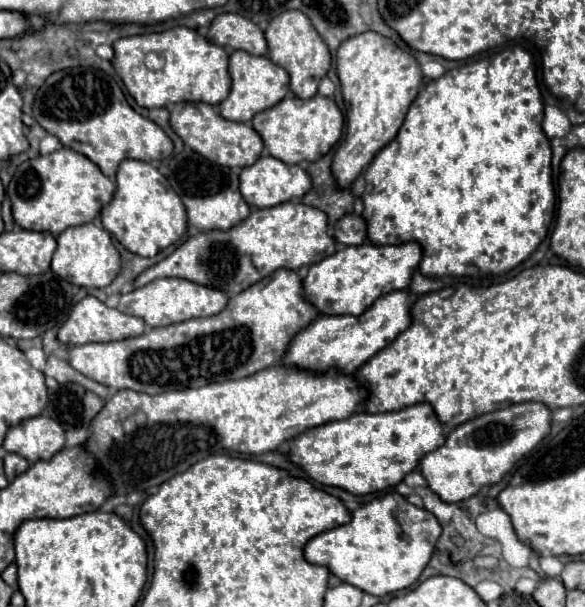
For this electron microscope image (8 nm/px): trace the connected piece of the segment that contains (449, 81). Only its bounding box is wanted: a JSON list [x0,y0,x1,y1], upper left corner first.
[363,44,555,278]

